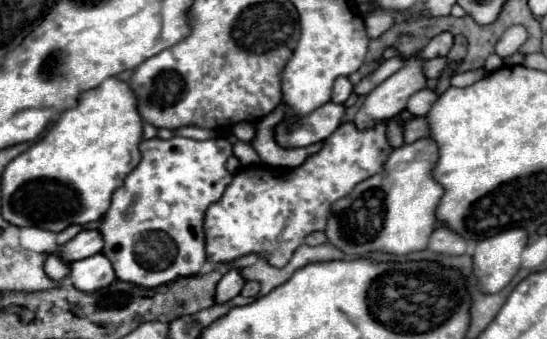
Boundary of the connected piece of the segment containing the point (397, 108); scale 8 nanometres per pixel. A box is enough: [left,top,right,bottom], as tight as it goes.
[354,56,426,130]

